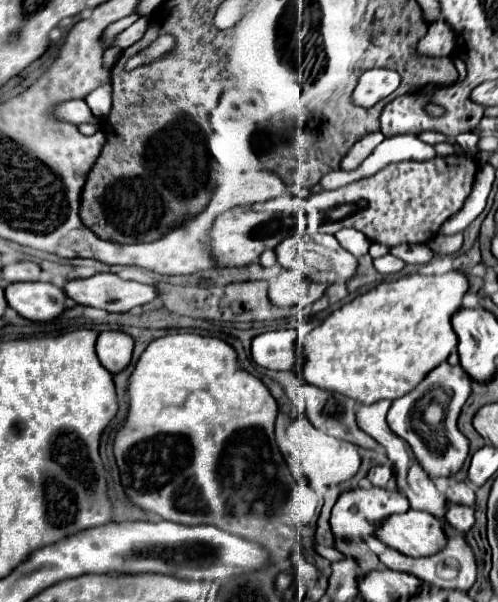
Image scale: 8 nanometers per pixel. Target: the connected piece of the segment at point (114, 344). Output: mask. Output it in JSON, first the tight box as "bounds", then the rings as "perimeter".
{"bounds":[95,331,133,375],"perimeter":[[[103,331],[97,337],[95,351],[97,351],[101,365],[109,373],[115,375],[115,373],[123,371],[131,361],[133,337],[123,333],[123,331]]]}

